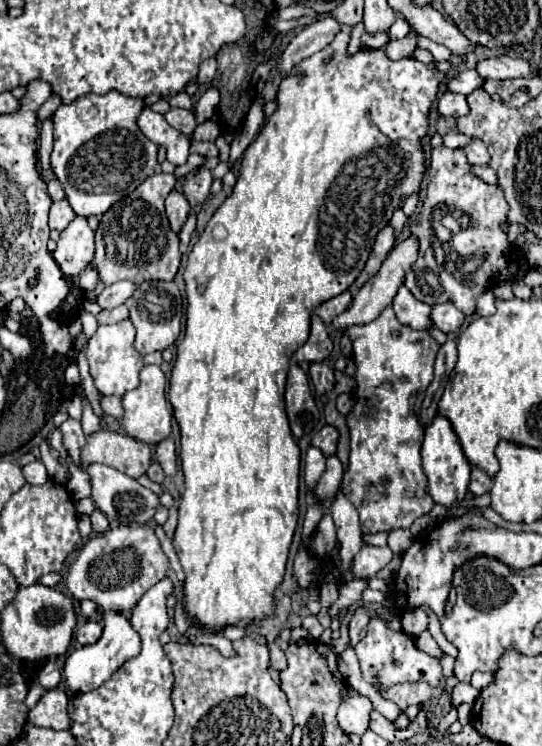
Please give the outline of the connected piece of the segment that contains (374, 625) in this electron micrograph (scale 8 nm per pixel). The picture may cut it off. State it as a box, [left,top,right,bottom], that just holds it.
[354,618,442,694]

